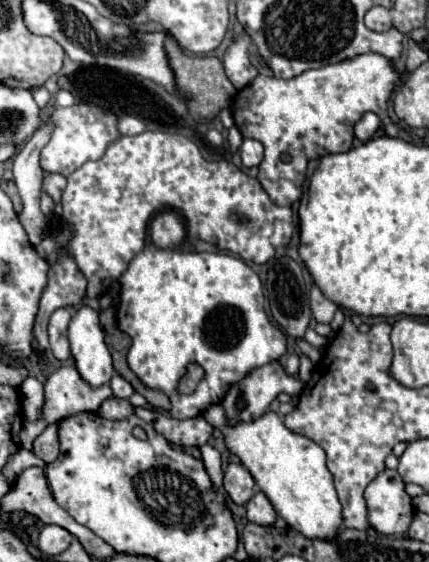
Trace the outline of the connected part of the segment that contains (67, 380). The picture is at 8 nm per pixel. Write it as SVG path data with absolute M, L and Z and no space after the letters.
M63 366L59 368L57 372L49 374L47 382L45 382L45 402L41 406L41 416L39 420L35 422L25 422L23 428L21 428L21 446L31 450L31 444L33 440L49 426L49 424L55 424L59 422L61 418L67 418L71 414L77 414L77 412L97 412L97 408L107 400L107 398L113 398L113 390L109 388L109 384L103 384L99 388L93 388L91 384L85 384L85 380L81 380L77 368L71 368L71 366Z

